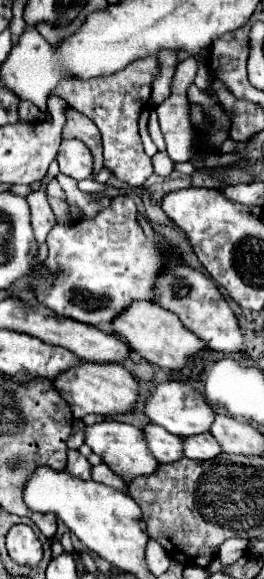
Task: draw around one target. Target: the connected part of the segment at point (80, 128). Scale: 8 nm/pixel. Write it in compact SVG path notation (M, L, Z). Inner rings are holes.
M66 108L66 124L64 124L62 138L82 140L92 150L92 156L96 162L94 174L102 170L102 140L100 140L100 132L98 132L96 124L90 118L76 112L74 108Z

